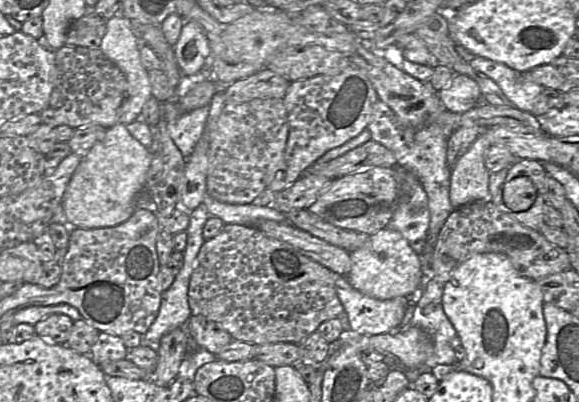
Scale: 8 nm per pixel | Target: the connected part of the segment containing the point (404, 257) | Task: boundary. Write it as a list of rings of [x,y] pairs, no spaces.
[[[383,228],[370,235],[357,250],[350,252],[351,270],[346,275],[348,282],[358,291],[379,299],[388,300],[410,296],[423,287],[421,256],[398,231]]]

